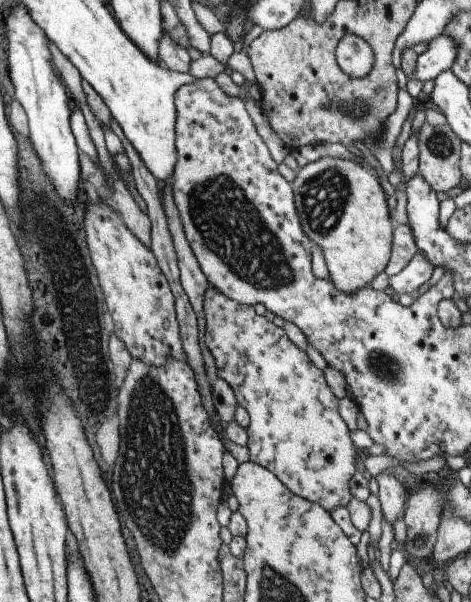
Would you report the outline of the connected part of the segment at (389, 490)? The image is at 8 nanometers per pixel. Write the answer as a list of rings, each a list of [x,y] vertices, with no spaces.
[[[387,470],[375,477],[379,484],[378,498],[380,500],[384,518],[392,528],[397,520],[404,520],[405,500],[409,492],[406,492],[405,483],[397,475],[387,474]]]

